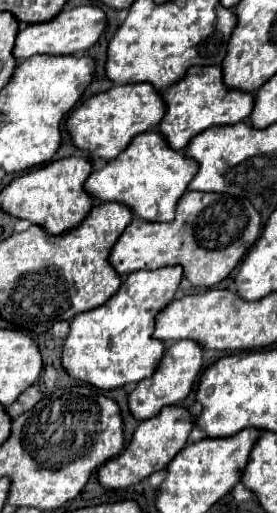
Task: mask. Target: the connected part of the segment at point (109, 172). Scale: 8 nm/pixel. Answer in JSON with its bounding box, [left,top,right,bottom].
[86,131,198,221]

